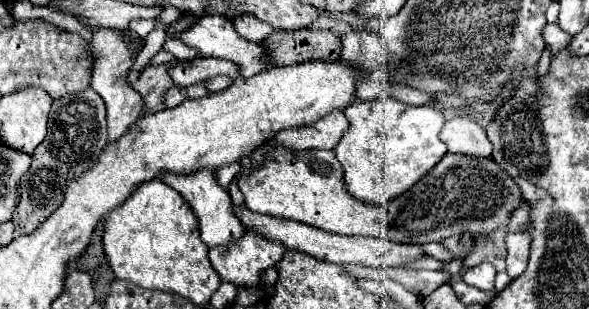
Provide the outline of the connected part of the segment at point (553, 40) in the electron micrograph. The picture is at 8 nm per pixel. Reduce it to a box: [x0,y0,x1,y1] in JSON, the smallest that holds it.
[542,24,572,58]

